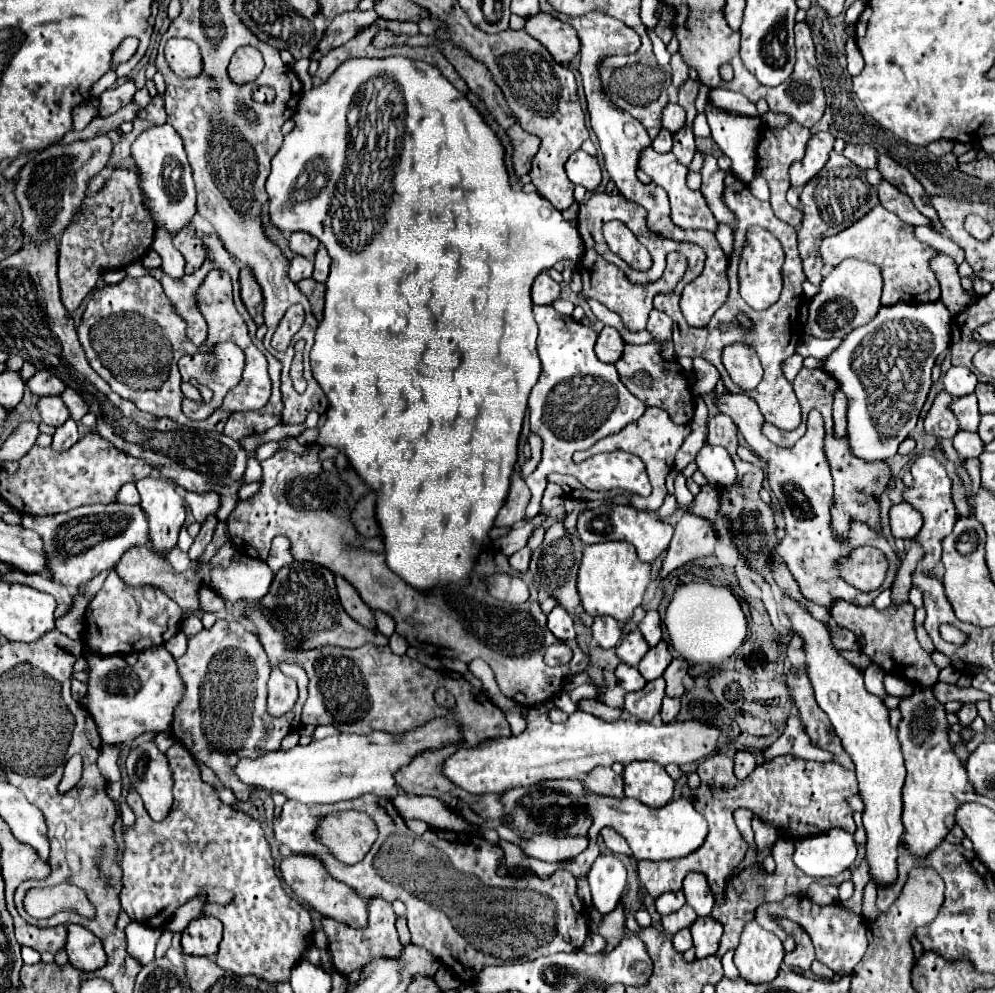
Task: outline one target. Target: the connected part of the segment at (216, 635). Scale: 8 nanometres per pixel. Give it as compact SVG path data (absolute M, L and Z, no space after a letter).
M217 619L211 629L203 629L189 639L187 651L177 659L177 665L185 681L185 697L171 725L173 737L181 741L201 765L209 767L221 785L231 789L239 801L247 801L255 789L241 783L235 775L235 765L241 759L257 759L277 751L281 739L301 725L301 709L307 701L309 687L305 669L301 667L297 705L289 713L273 717L267 713L269 661L257 635L243 623Z

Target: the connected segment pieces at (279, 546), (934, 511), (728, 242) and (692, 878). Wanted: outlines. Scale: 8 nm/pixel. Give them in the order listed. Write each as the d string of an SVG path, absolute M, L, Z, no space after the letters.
M275 537L271 543L271 551L269 551L269 559L267 565L277 573L277 569L292 565L296 560L289 553L289 543L285 541L285 537Z
M929 455L919 457L911 465L911 473L913 473L913 487L905 489L903 497L907 503L911 503L915 509L919 509L923 519L925 519L923 529L917 535L917 541L921 541L921 545L925 547L925 557L921 561L921 567L923 569L935 569L937 563L941 561L941 543L953 531L953 525L957 521L957 509L951 501L951 479L945 473L941 461L935 457L929 457Z
M719 225L719 229L715 231L715 237L717 237L721 249L725 251L725 255L729 257L733 251L733 231L727 225Z
M689 873L683 881L683 893L687 903L695 909L699 917L707 917L715 905L713 893L709 889L709 883L705 881L705 875L701 873Z

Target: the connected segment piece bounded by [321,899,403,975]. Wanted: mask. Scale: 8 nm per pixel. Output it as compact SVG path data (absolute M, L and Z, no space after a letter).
M371 899L367 905L369 921L365 929L355 929L347 924L342 924L334 919L324 917L321 921L323 931L329 941L329 951L331 951L331 961L335 971L347 975L349 971L361 971L365 965L369 965L373 959L389 957L389 959L399 959L403 945L399 941L397 929L395 929L395 913L391 903L383 899Z

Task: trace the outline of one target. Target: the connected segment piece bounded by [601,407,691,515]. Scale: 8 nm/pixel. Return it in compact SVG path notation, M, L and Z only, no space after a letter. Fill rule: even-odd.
M647 407L647 411L641 415L641 419L629 423L625 429L621 429L619 433L613 433L609 437L605 437L601 441L601 445L605 447L605 451L609 447L613 449L621 449L621 451L629 451L633 455L637 455L645 467L647 467L647 475L649 475L649 481L653 485L653 493L647 497L647 509L643 509L643 501L637 499L637 501L629 501L631 507L637 507L649 515L657 515L659 507L663 505L665 497L667 497L667 487L665 487L665 475L673 469L673 459L675 459L675 453L681 449L683 441L687 439L687 435L691 433L691 427L689 425L677 425L671 421L669 413L665 413L663 409L657 409L657 407Z

